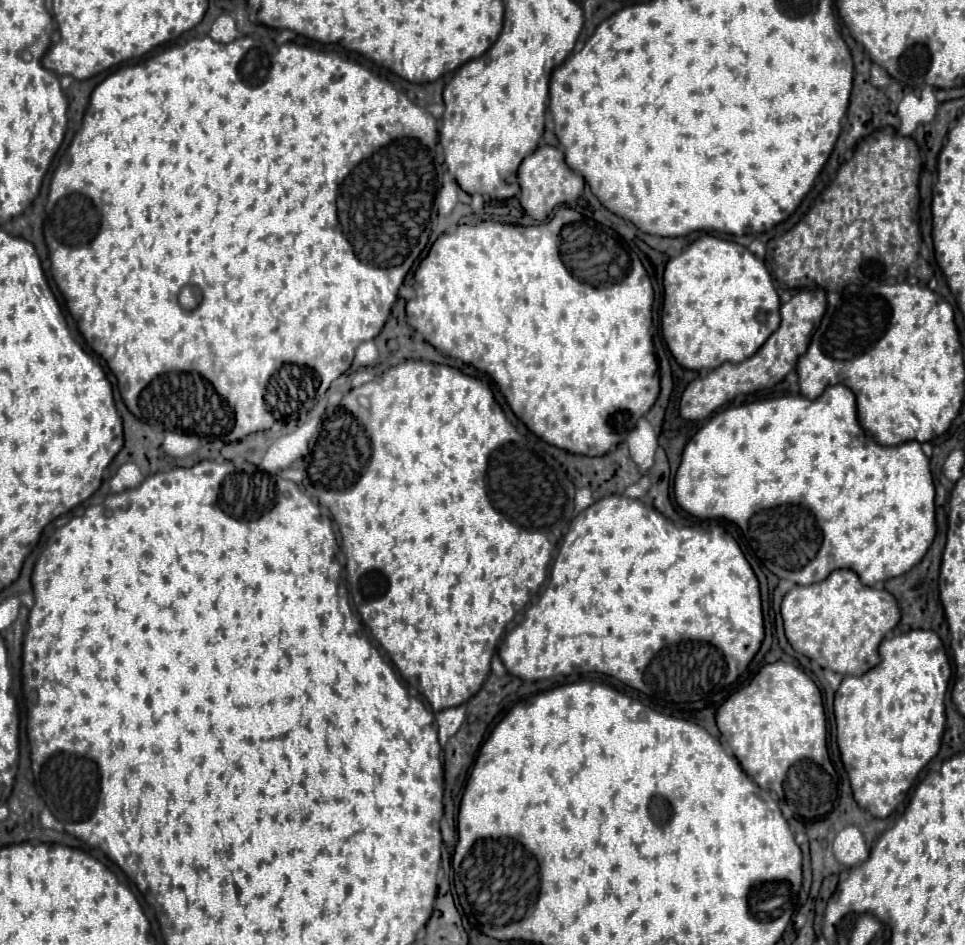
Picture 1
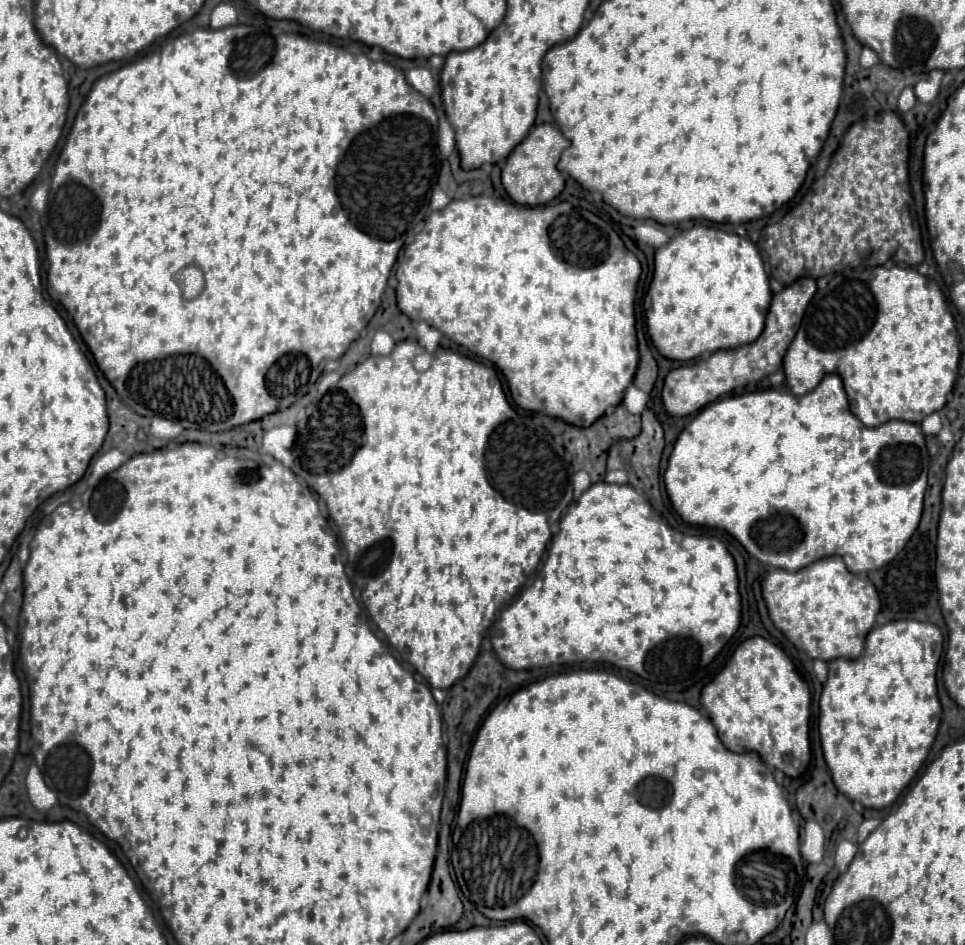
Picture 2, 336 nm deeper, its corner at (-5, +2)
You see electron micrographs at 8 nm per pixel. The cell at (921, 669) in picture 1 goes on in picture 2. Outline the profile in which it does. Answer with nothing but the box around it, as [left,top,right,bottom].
[819,620,943,808]

